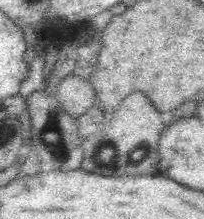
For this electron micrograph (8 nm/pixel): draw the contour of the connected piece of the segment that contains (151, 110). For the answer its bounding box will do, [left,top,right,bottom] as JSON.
[82,91,168,177]

